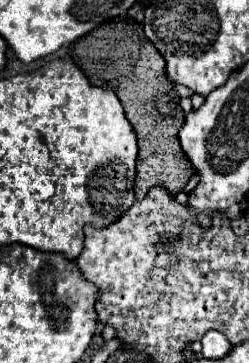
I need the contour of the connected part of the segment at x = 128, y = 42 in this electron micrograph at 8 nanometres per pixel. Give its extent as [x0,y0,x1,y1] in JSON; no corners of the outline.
[72,18,194,200]

